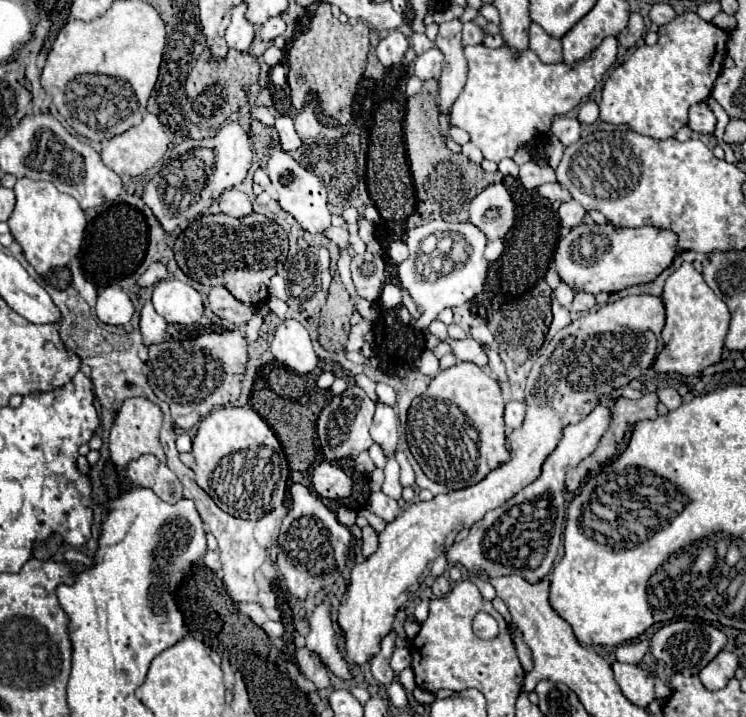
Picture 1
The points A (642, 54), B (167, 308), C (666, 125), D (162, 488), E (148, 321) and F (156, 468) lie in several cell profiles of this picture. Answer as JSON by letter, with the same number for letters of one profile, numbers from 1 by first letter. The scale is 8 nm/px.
{"A":1,"B":2,"C":1,"D":3,"E":4,"F":3}

